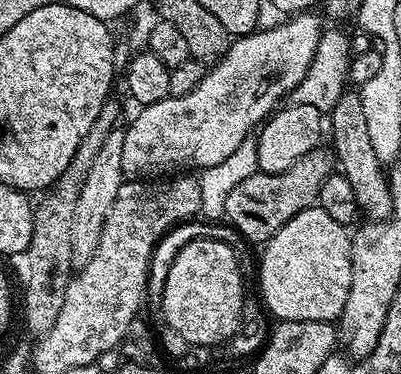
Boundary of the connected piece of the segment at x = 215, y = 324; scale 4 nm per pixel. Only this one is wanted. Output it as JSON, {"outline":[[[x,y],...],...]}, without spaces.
{"outline":[[[194,239],[177,253],[169,273],[165,277],[165,293],[161,318],[191,347],[218,348],[233,337],[243,321],[243,271],[239,268],[236,248],[220,239]]]}

